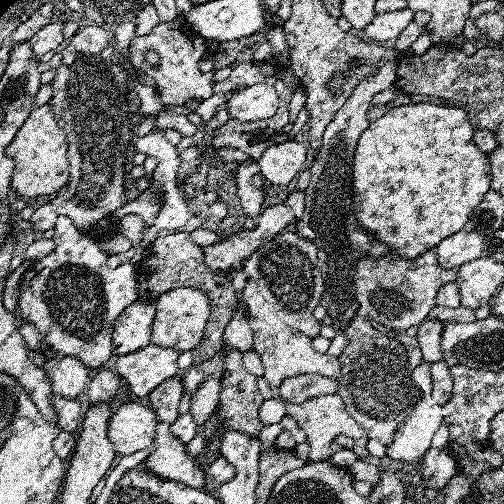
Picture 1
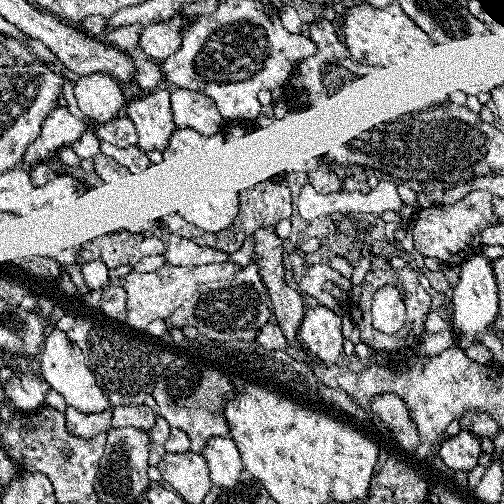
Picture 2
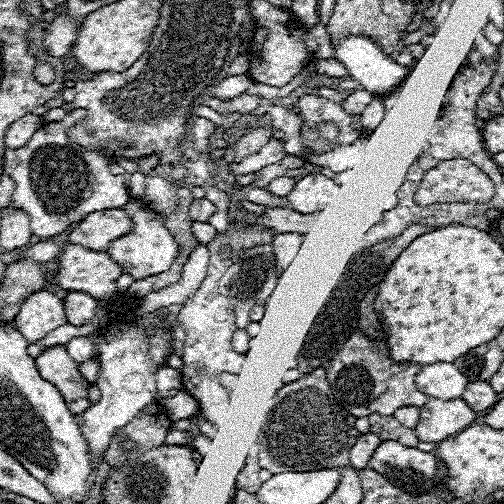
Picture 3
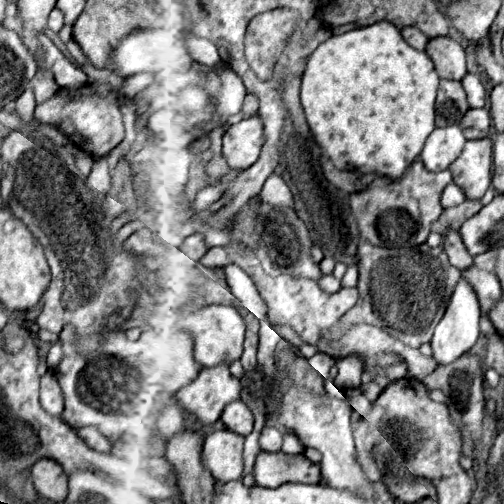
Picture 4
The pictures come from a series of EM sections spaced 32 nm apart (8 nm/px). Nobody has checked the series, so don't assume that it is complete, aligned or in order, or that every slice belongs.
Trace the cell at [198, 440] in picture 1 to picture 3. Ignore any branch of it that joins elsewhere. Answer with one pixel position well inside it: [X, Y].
[89, 370]

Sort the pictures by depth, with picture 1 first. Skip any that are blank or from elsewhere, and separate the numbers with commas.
1, 2, 4, 3

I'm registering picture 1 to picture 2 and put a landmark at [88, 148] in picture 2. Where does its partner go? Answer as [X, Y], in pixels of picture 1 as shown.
[187, 427]

